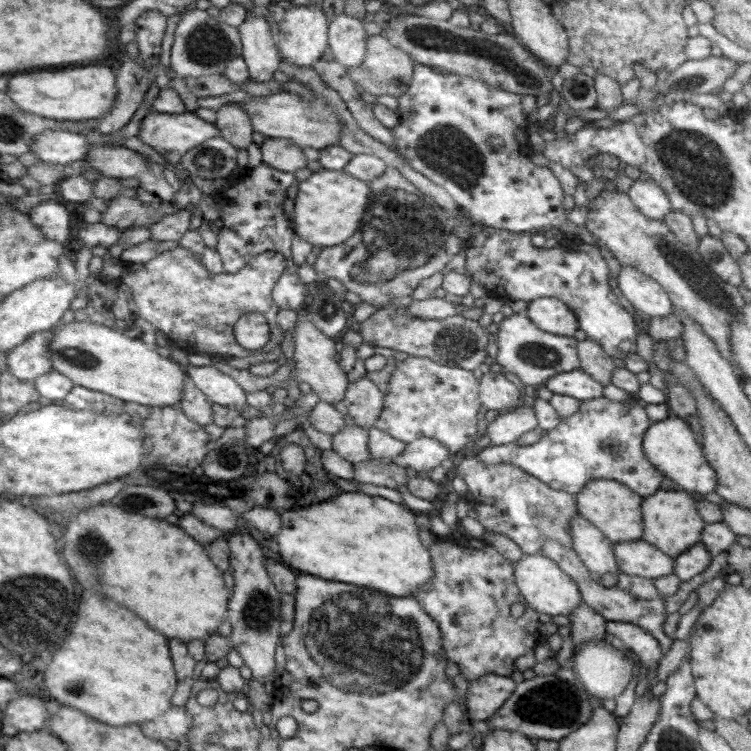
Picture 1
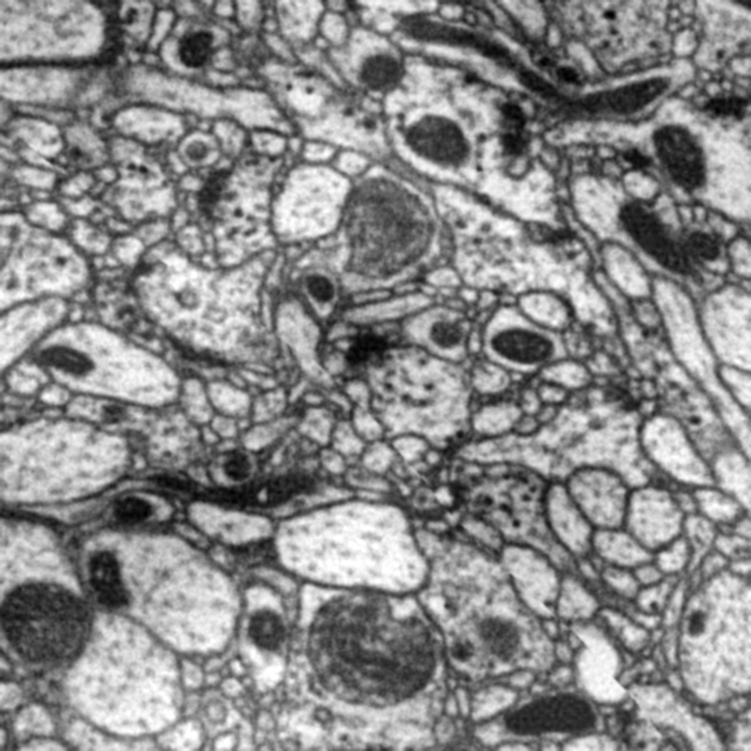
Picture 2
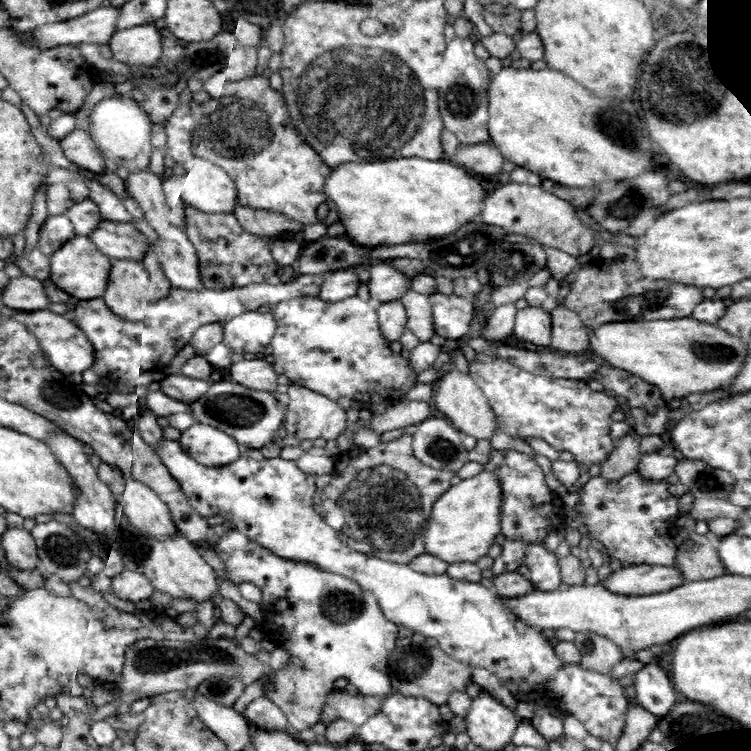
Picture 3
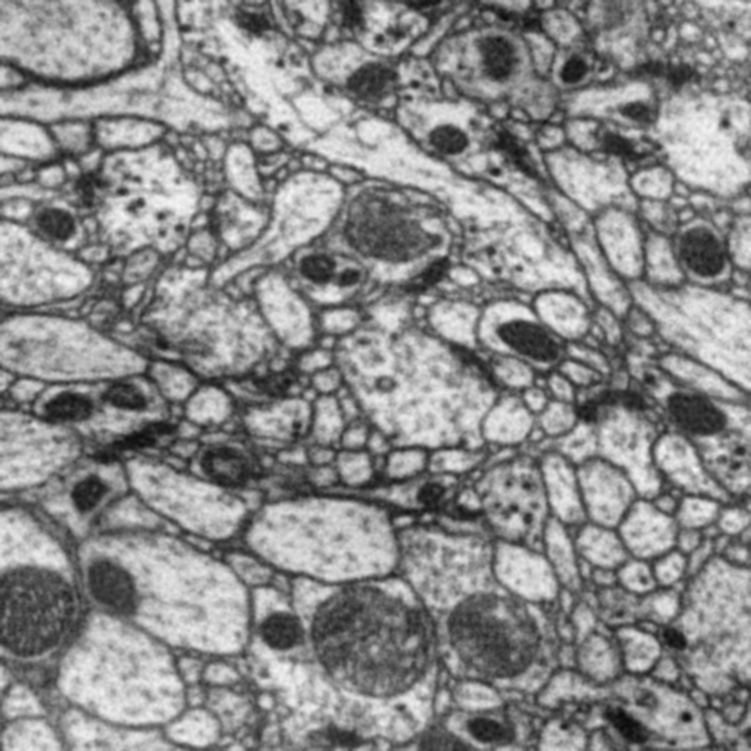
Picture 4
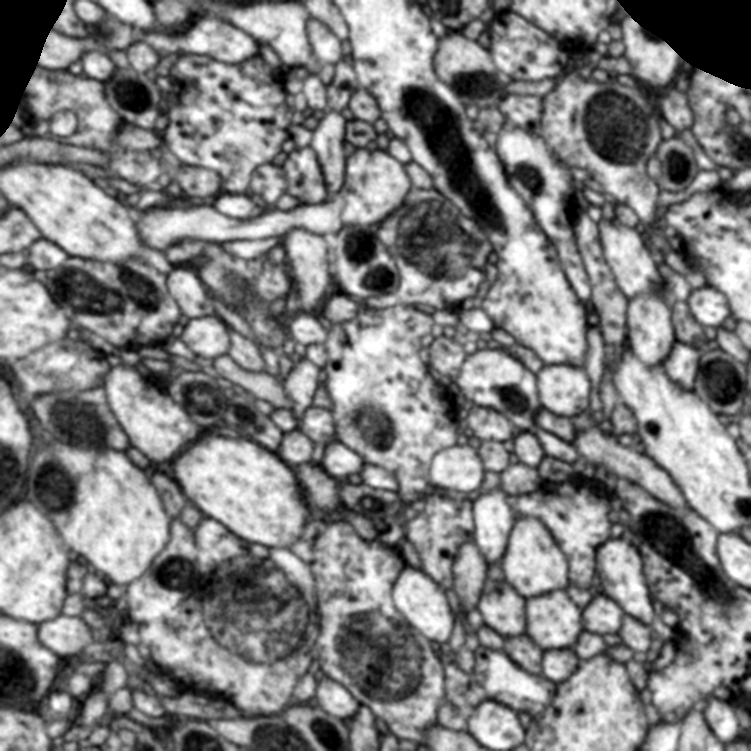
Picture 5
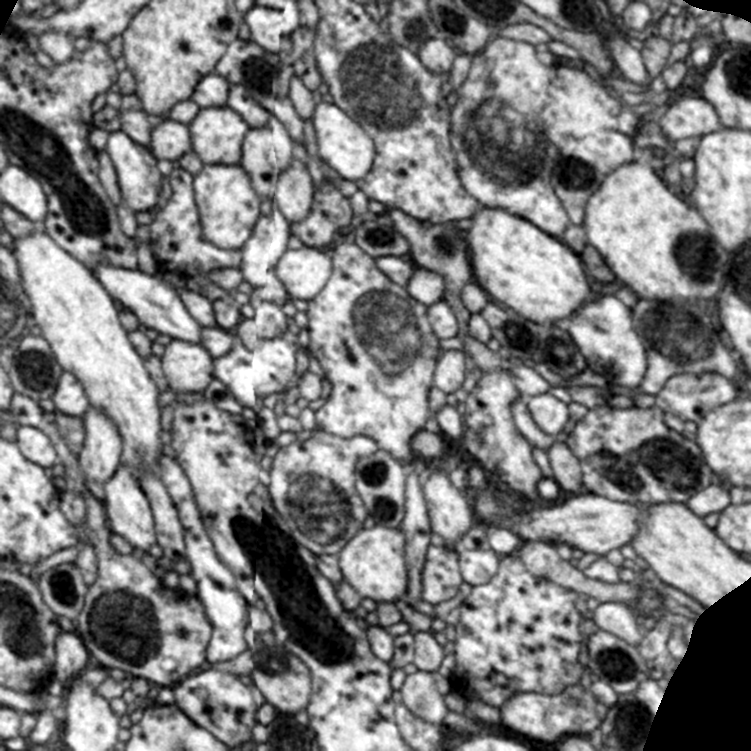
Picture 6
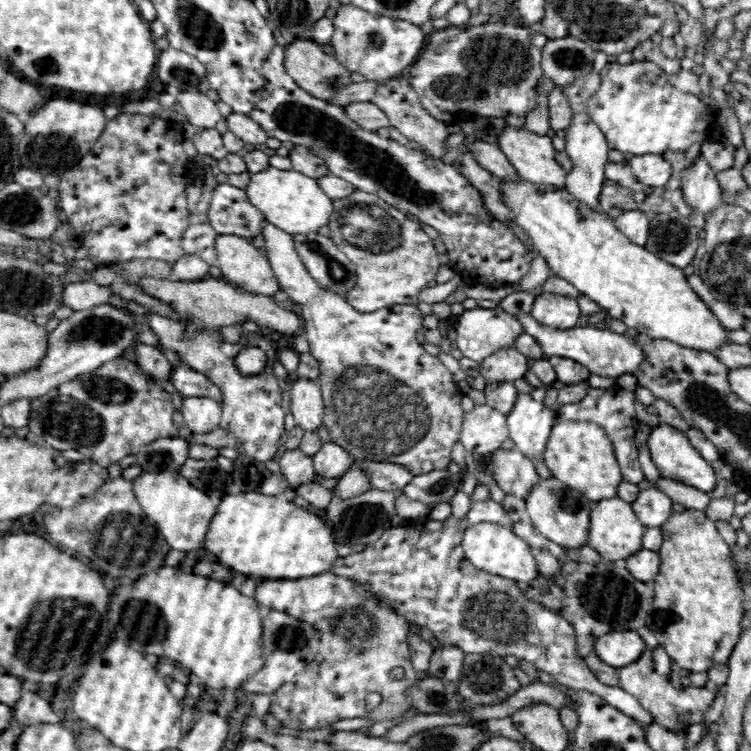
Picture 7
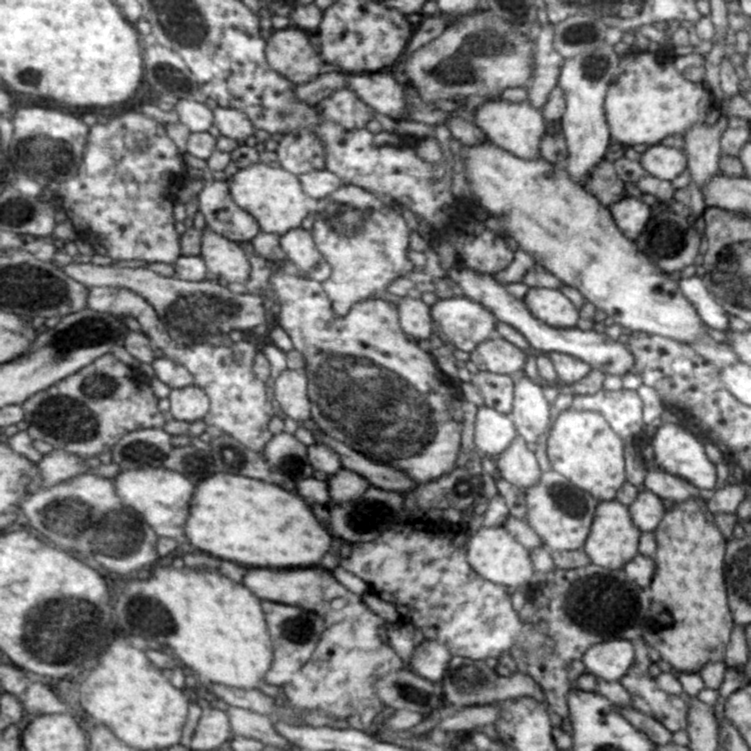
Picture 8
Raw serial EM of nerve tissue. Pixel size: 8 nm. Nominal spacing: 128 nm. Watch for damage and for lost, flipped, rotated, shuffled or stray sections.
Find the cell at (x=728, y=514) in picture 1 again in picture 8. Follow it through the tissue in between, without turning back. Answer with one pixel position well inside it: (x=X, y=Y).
(x=647, y=509)

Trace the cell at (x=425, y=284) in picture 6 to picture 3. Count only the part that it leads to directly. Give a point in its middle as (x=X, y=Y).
(x=343, y=283)

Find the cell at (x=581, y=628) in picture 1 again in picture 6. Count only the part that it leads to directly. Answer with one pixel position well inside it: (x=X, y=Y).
(x=294, y=190)

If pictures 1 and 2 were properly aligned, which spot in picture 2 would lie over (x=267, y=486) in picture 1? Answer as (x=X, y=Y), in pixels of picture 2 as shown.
(x=275, y=493)

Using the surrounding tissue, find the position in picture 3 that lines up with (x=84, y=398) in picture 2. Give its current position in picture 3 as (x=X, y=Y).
(x=673, y=315)

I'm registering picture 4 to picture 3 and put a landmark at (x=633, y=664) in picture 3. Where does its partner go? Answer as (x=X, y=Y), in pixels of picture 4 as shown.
(x=166, y=50)

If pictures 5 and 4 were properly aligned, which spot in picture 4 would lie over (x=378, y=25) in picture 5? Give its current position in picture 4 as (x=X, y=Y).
(x=243, y=59)

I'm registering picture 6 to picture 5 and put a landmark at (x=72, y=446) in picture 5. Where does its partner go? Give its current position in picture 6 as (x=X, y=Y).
(x=682, y=309)

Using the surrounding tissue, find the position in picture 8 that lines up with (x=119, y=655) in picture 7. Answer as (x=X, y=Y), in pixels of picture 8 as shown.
(x=122, y=647)

